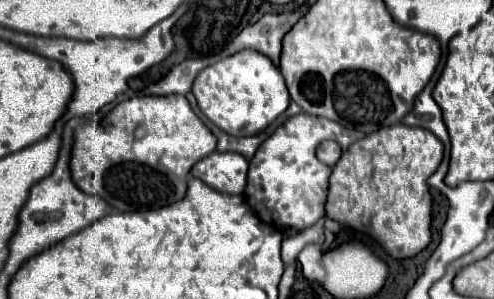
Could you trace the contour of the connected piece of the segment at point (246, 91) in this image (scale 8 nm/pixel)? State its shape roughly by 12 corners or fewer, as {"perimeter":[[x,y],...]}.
{"perimeter":[[251,50],[193,82],[231,136],[265,130],[291,102],[277,66]]}

